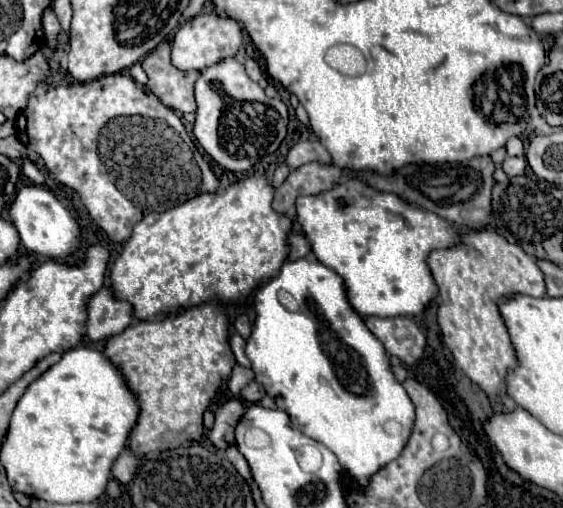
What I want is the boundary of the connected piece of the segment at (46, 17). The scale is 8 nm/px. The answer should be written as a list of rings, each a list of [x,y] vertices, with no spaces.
[[[47,8],[43,12],[43,32],[45,32],[45,40],[51,46],[57,46],[57,36],[59,36],[59,20],[53,14],[53,8]]]

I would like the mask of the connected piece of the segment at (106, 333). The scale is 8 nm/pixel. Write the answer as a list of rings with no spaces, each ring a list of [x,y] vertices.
[[[101,288],[87,300],[87,336],[93,342],[123,332],[133,318],[131,304],[115,300],[109,288]]]

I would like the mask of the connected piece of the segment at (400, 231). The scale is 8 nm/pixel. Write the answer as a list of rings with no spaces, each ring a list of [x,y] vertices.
[[[345,180],[335,188],[315,196],[299,196],[295,206],[297,222],[301,224],[315,258],[343,278],[347,300],[357,314],[379,318],[403,314],[413,316],[423,312],[431,298],[437,294],[437,286],[425,262],[427,254],[433,248],[447,248],[457,242],[457,232],[437,214],[417,208],[413,204],[405,204],[395,194],[377,192],[359,180]]]

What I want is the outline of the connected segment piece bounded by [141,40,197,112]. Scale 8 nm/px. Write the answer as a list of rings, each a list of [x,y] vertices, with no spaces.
[[[165,40],[141,62],[143,70],[149,76],[145,88],[171,110],[195,112],[197,106],[193,98],[193,84],[197,80],[197,74],[185,74],[171,64],[169,44],[171,40]]]

